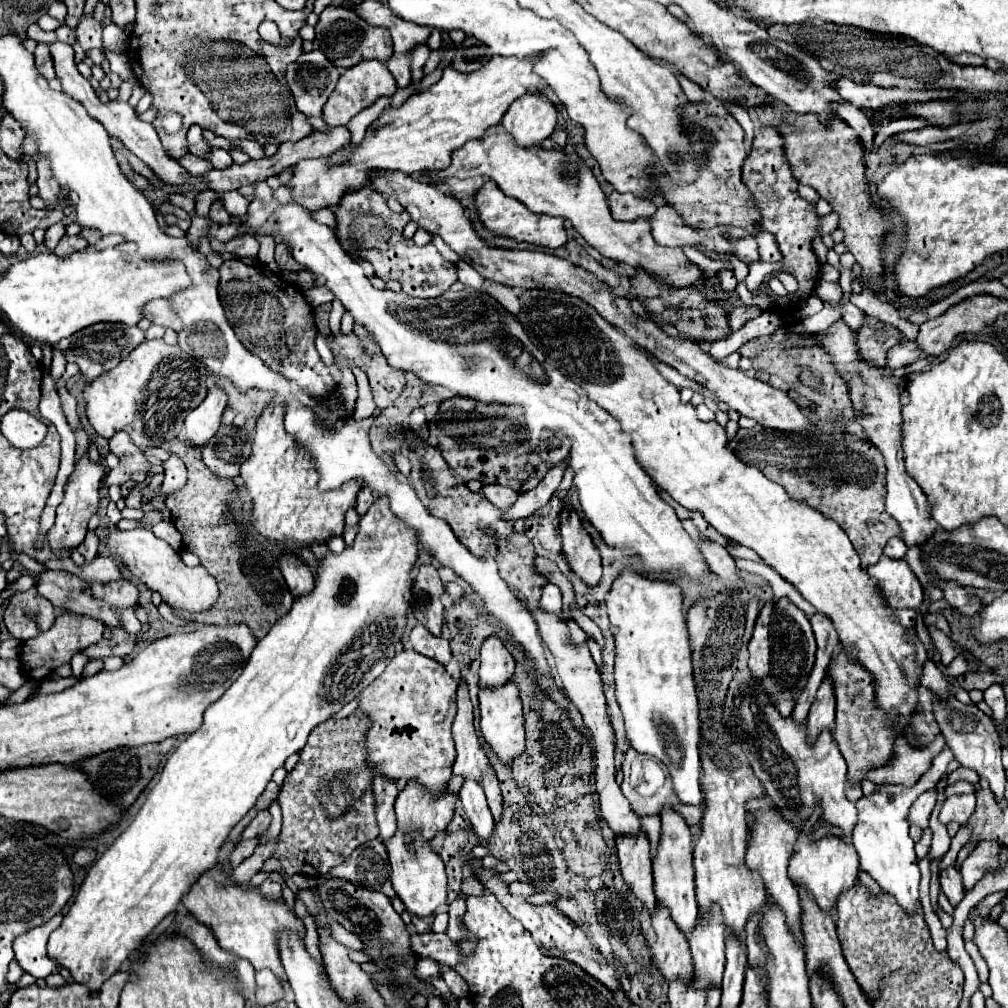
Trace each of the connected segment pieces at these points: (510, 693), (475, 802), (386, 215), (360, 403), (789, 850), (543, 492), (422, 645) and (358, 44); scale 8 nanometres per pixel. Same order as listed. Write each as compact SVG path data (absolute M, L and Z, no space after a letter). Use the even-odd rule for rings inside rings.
M510 681L498 689L480 689L480 731L486 745L496 753L496 757L510 765L524 751L524 717L522 703L518 697L518 687Z
M468 779L462 785L458 797L462 801L462 807L470 819L470 825L472 825L476 837L480 841L488 841L494 831L494 819L492 819L488 805L486 805L486 797L484 797L482 787L474 779Z
M362 187L358 191L346 191L336 211L336 237L342 249L350 257L366 259L372 251L378 253L380 279L390 281L396 279L402 285L402 291L410 297L438 297L456 281L456 265L442 259L436 247L430 243L426 247L418 247L412 239L404 239L402 231L410 221L406 211L394 213L388 209L386 199L370 187Z
M352 366L351 370L356 377L358 387L358 399L356 401L352 420L354 422L360 422L373 415L376 409L376 404L374 403L366 374L355 366Z
M768 799L748 801L746 809L756 813L756 825L754 825L754 831L750 833L750 845L748 845L748 851L746 851L746 865L748 865L750 871L760 873L760 877L762 877L762 881L766 885L768 899L784 911L786 925L792 931L794 939L798 943L804 943L802 905L800 905L798 889L788 879L788 861L794 855L794 845L796 845L796 839L798 839L798 831L774 811L774 805Z
M564 459L560 465L552 467L552 469L546 473L546 477L544 477L534 489L526 491L526 493L520 493L518 499L516 499L516 503L514 503L512 507L508 507L508 509L502 511L502 519L504 519L504 521L528 519L534 511L538 511L540 507L544 507L544 505L550 501L554 489L560 485L562 473L564 473L564 469L566 469L566 463L568 463L568 459Z
M420 623L414 625L414 629L412 629L410 635L408 635L408 641L410 641L410 645L412 645L418 653L436 659L436 661L442 663L442 665L446 665L446 663L450 661L448 641L442 639L442 637L434 637L434 635L432 635L426 627L422 627Z
M332 5L320 13L320 21L316 25L314 49L322 51L336 67L342 67L342 69L348 69L364 59L378 59L386 63L394 53L390 31L386 27L372 27L348 7L332 7Z

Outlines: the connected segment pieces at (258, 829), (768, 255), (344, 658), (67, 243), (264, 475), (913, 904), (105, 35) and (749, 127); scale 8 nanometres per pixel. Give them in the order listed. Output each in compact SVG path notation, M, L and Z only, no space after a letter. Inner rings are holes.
M264 809L264 811L258 811L256 813L256 817L248 823L248 827L242 831L241 841L246 839L252 839L252 837L256 837L258 833L264 833L266 831L266 827L270 825L270 813Z
M744 229L744 231L746 231L746 235L750 235L758 241L758 255L762 261L772 261L772 263L780 261L780 251L774 241L774 235L770 235L768 231L758 231L758 233L748 231L748 229Z
M378 499L374 501L374 505L368 509L368 513L360 519L360 531L358 531L358 537L354 539L354 547L346 547L340 555L334 555L334 553L328 553L322 561L320 561L320 567L318 567L318 581L316 581L316 587L310 595L306 597L298 597L290 609L290 613L286 613L286 617L282 617L282 621L278 621L274 625L274 629L270 629L270 633L260 639L242 671L242 675L230 685L230 689L216 701L212 703L206 711L204 711L204 723L198 731L194 731L192 735L188 735L186 739L180 741L180 745L168 755L166 763L164 763L164 769L156 781L156 785L148 791L148 797L142 805L142 809L138 811L138 815L130 821L130 825L114 839L114 843L104 851L104 855L92 865L92 869L88 871L70 911L64 915L64 921L62 925L50 935L50 941L48 941L48 955L52 959L58 961L60 967L66 967L74 981L76 983L84 983L88 985L90 989L98 989L114 971L120 969L122 961L132 953L136 951L142 941L148 937L148 933L172 911L178 909L182 897L190 891L190 887L198 881L198 877L202 873L206 873L208 869L212 869L216 865L216 857L218 857L218 849L222 847L222 843L226 841L230 829L254 807L256 799L260 797L260 793L264 791L266 783L272 779L272 773L284 765L284 761L288 759L288 755L292 753L298 753L304 745L306 745L306 739L308 739L308 733L324 723L326 719L330 719L330 715L334 711L338 711L342 705L346 705L348 701L352 701L364 687L368 687L386 667L386 659L392 659L394 653L396 653L396 647L394 643L400 643L404 631L406 631L406 613L408 613L408 591L410 591L410 585L412 585L412 577L410 577L410 571L414 567L414 561L418 557L418 541L416 541L416 533L406 529L402 525L402 521L398 521L398 517L394 517L394 513L390 511L388 507L388 501L386 499Z
M64 235L64 237L60 239L60 243L58 243L58 247L54 249L54 253L56 253L58 257L68 257L68 255L74 253L74 251L82 251L86 245L88 245L88 243L86 243L82 237L68 237L68 235Z
M272 403L262 411L256 421L256 433L252 443L252 453L248 461L242 463L240 477L252 497L252 515L246 527L254 529L264 539L278 547L288 543L298 543L310 547L312 543L326 543L330 537L342 537L344 513L356 503L356 493L360 491L358 481L348 481L340 489L318 491L318 475L306 457L304 449L298 447L294 437L284 431L282 405Z
M944 747L942 753L932 761L932 767L920 777L914 787L878 785L870 797L862 797L856 803L858 825L854 827L852 843L860 857L860 869L870 873L878 881L882 891L890 893L898 901L898 905L910 915L914 915L920 907L920 869L916 865L918 859L914 853L914 841L908 835L906 815L920 793L938 785L938 781L946 775L950 761L954 761L954 755L948 747Z
M112 23L108 27L104 27L104 31L102 31L102 43L112 53L124 53L126 51L126 41L128 41L128 37L126 37L126 33L120 27L116 27Z
M730 103L729 112L744 129L744 143L746 149L752 149L755 126L749 117L748 110L738 104Z

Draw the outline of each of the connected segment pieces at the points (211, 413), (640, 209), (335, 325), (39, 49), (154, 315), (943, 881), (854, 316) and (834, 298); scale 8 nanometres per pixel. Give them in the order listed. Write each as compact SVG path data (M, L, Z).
M212 387L206 399L184 419L182 441L194 447L206 445L206 441L210 441L220 427L224 407L226 407L226 393L218 387Z
M612 191L612 195L608 197L608 203L610 203L612 217L617 221L632 221L639 217L650 217L657 209L654 203L653 209L649 209L651 202L647 199L638 199L632 193L618 193L618 191Z
M338 299L332 301L332 310L329 315L329 327L332 334L337 333L340 330L340 322L345 309Z
M38 43L36 45L34 59L36 59L36 69L38 69L40 75L44 75L46 79L54 79L56 77L54 65L52 65L52 57L50 57L50 51L48 51L46 43Z
M166 299L148 301L148 303L144 305L142 315L144 315L150 323L156 323L156 325L162 325L162 327L170 327L170 329L174 329L174 331L180 331L180 329L182 329L180 319L174 315L174 311L172 311L172 307L170 307L170 301L166 301Z
M948 867L948 869L940 871L940 885L942 885L942 891L948 897L950 905L958 907L958 903L964 897L964 885L962 885L960 871L956 867Z
M852 303L840 306L842 319L854 331L857 331L864 321L864 314Z
M820 279L815 287L815 291L818 292L822 301L830 304L838 303L843 295L839 281L828 282Z

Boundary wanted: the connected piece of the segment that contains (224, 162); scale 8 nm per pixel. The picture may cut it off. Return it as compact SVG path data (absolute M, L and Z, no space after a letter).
M212 149L212 153L210 153L208 159L210 159L210 163L214 165L214 169L226 169L226 167L232 165L232 157L230 157L230 153L224 151L224 149Z

